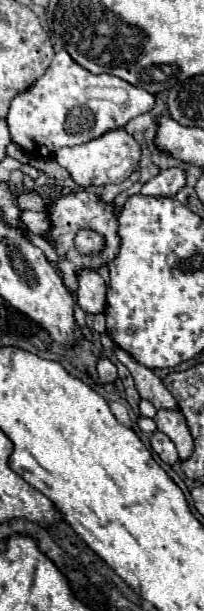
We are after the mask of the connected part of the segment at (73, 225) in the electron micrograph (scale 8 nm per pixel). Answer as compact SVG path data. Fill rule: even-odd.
M78 192L78 194L70 194L70 196L62 196L62 194L54 196L52 212L50 212L50 222L52 222L50 232L56 238L56 252L60 256L60 270L64 274L64 282L68 284L68 288L72 292L76 292L76 284L78 284L76 272L80 268L84 268L84 266L98 268L100 264L108 264L116 256L116 252L118 252L118 234L116 234L118 224L116 224L114 212L116 212L116 208L112 204L104 204L94 194L88 194L88 192ZM84 228L94 230L104 238L104 248L98 254L80 254L76 250L74 236Z

